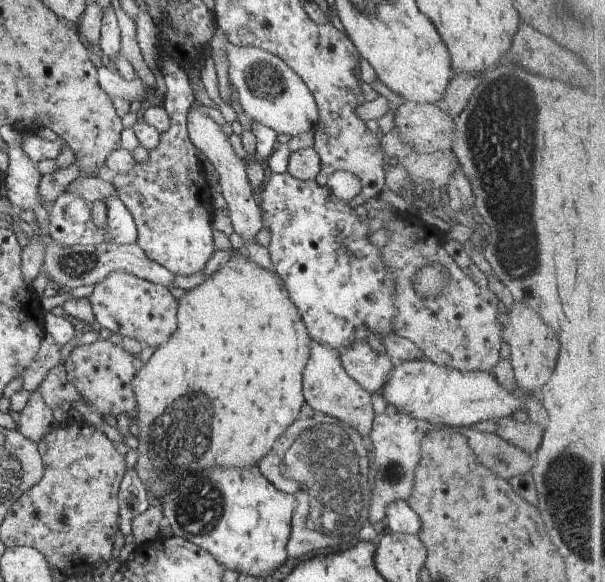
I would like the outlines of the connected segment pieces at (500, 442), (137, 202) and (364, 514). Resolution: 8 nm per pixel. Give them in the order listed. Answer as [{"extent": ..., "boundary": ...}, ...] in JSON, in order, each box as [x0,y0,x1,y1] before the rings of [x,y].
[{"extent":[455,426,533,481],"boundary":[[[456,426],[455,429],[466,436],[469,447],[481,464],[506,481],[533,467],[529,454],[494,433],[480,432],[470,426]]]},{"extent":[113,53,215,275],"boundary":[[[168,53],[155,56],[160,58],[160,71],[166,82],[167,92],[161,100],[170,115],[170,130],[160,135],[158,144],[149,150],[147,161],[136,162],[128,173],[116,175],[113,185],[134,219],[137,226],[136,244],[144,254],[175,275],[196,274],[206,266],[215,251],[208,174],[187,131],[187,112],[196,101],[186,71],[173,56]]]},{"extent":[256,413,371,559],"boundary":[[[315,413],[315,415],[310,418],[300,417],[282,433],[282,436],[274,443],[270,452],[264,458],[259,460],[256,468],[258,468],[278,490],[281,490],[286,494],[293,494],[296,499],[291,518],[290,538],[286,545],[288,558],[302,559],[302,556],[307,556],[307,554],[312,554],[312,552],[315,552],[316,554],[318,550],[326,550],[326,546],[330,546],[330,550],[346,550],[346,546],[354,546],[354,542],[358,542],[360,528],[362,528],[362,525],[369,520],[369,496],[371,495],[371,491],[368,487],[369,454],[361,434],[357,430],[354,430],[352,426],[339,421],[337,418],[329,417],[322,413]]]}]

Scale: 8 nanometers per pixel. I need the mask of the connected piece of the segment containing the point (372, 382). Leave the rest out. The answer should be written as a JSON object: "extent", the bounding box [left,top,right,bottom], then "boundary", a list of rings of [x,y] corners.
{"extent":[339,341,394,395],"boundary":[[[356,341],[340,350],[339,357],[348,376],[371,395],[384,386],[394,366],[388,354],[377,352],[364,341]]]}

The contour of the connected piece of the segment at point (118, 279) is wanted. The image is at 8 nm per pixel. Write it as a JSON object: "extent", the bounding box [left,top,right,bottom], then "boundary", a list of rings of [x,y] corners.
{"extent":[88,271,177,346],"boundary":[[[126,271],[111,272],[94,285],[88,300],[93,306],[95,320],[112,332],[139,340],[144,346],[157,346],[166,342],[176,330],[177,299],[167,286],[142,280]]]}

